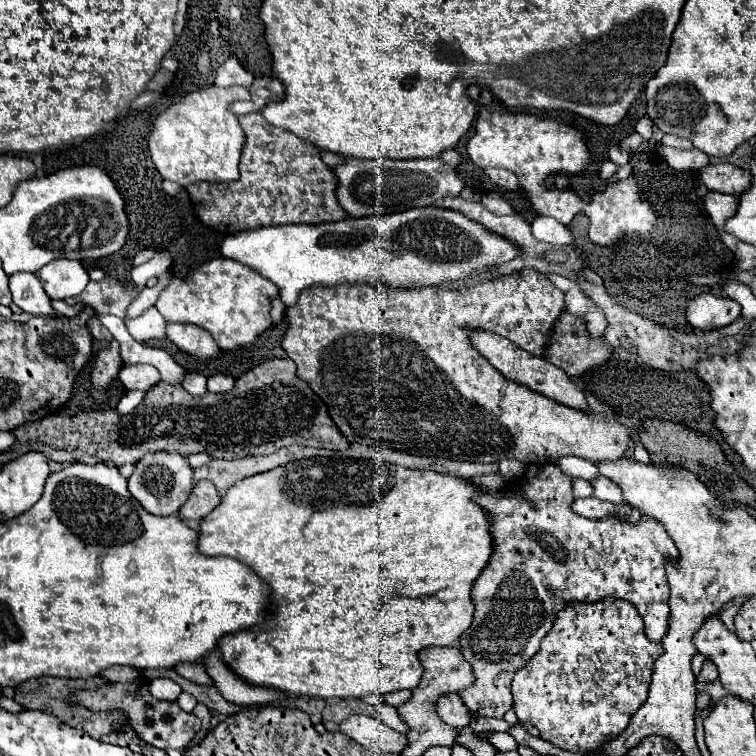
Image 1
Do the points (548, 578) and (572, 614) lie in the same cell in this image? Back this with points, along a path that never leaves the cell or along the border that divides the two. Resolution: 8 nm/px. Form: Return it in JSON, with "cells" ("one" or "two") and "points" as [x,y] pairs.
{"cells":"two","points":[[536,655],[544,636],[552,629],[556,616],[568,604],[572,602],[594,603],[604,601],[605,599],[625,601]]}

